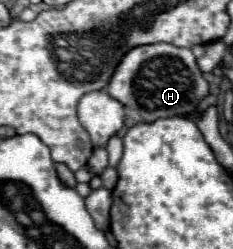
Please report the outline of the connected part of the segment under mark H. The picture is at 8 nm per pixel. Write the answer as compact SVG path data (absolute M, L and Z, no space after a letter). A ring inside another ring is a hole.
M158 43L142 45L132 49L122 57L122 65L114 71L106 93L120 101L128 111L132 111L140 123L154 123L162 117L188 117L192 115L200 101L208 97L210 85L200 71L196 57L190 49Z

